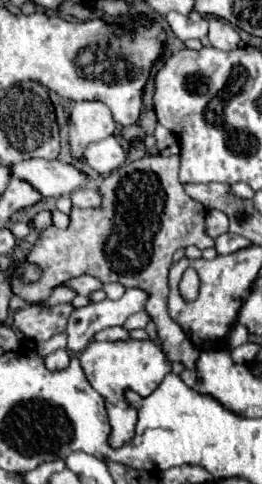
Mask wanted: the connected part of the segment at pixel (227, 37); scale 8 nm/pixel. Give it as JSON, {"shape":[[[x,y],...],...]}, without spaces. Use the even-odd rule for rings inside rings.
{"shape":[[[210,18],[208,40],[218,50],[234,50],[234,48],[240,46],[238,32],[228,22],[224,22],[220,18]]]}

